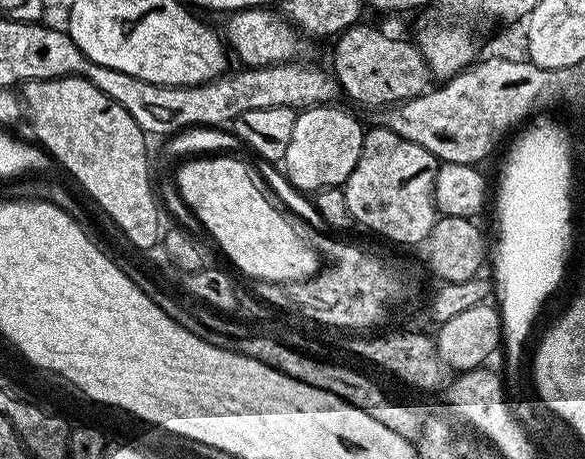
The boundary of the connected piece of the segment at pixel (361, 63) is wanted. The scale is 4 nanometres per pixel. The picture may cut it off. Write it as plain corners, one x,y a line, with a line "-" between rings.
358,24
347,28
342,34
336,35
333,46
333,66
331,73
337,79
337,85
349,98
354,98
361,106
380,108
391,106
395,102
406,102
409,98
417,98
431,86
429,65
426,64
420,49
412,41
404,42
401,38
392,38
373,26

